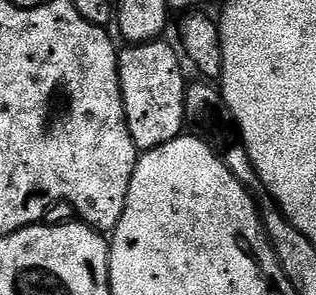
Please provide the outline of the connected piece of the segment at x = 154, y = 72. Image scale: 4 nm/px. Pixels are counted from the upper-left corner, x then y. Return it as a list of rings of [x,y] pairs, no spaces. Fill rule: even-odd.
[[[159,38],[149,40],[147,44],[132,44],[118,53],[118,77],[126,125],[139,153],[172,142],[177,136],[183,135],[186,124],[184,98],[188,77],[182,73],[183,61],[179,49],[173,43],[165,44],[164,41]]]

